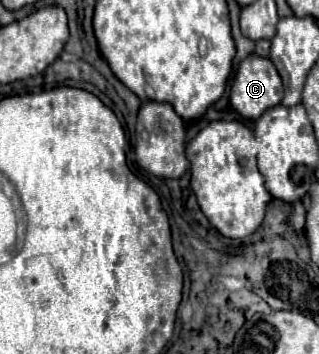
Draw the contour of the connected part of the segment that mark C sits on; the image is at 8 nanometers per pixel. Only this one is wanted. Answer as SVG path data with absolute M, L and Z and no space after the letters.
M251 53L247 59L243 59L239 63L235 81L231 83L229 103L241 117L257 119L271 105L279 105L281 99L283 99L283 83L281 83L281 77L279 77L275 65L267 57L259 57L255 53Z

